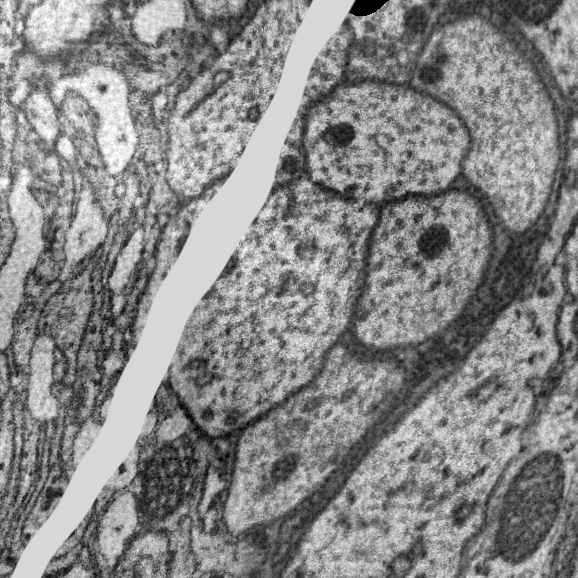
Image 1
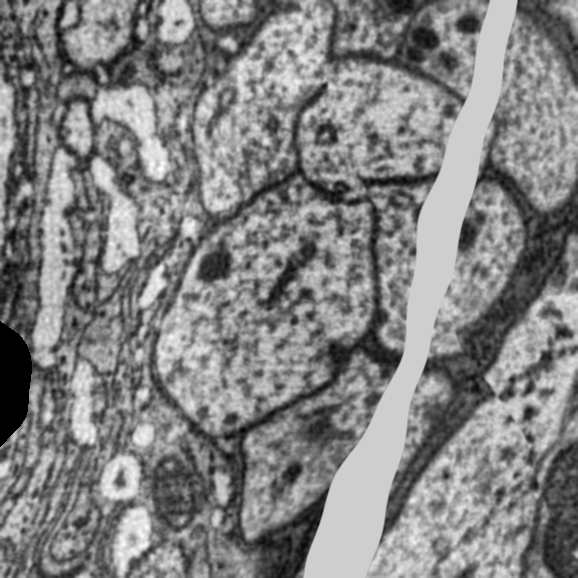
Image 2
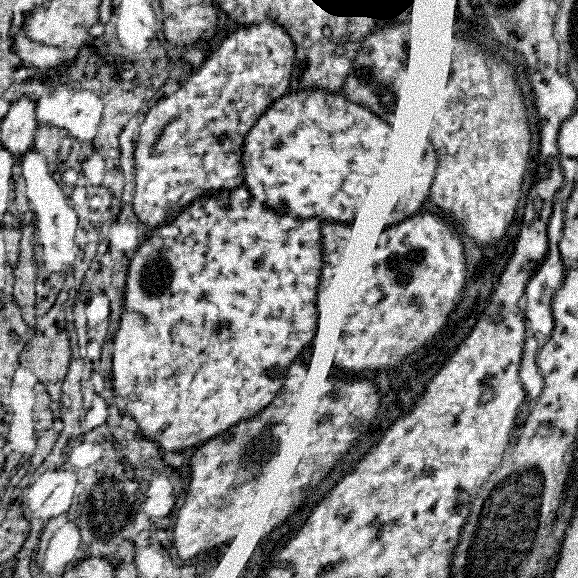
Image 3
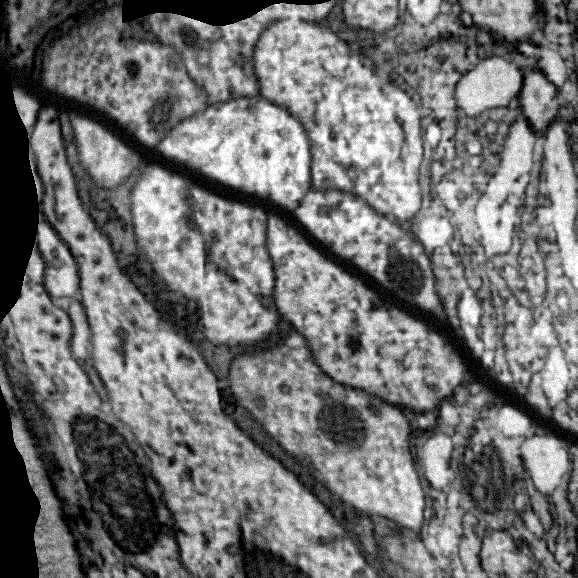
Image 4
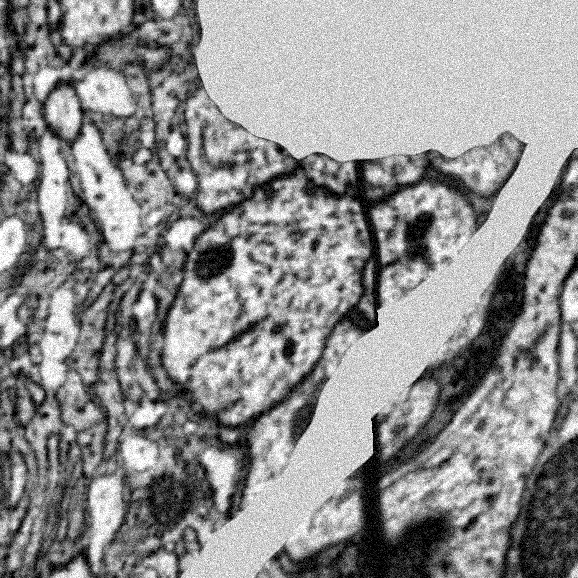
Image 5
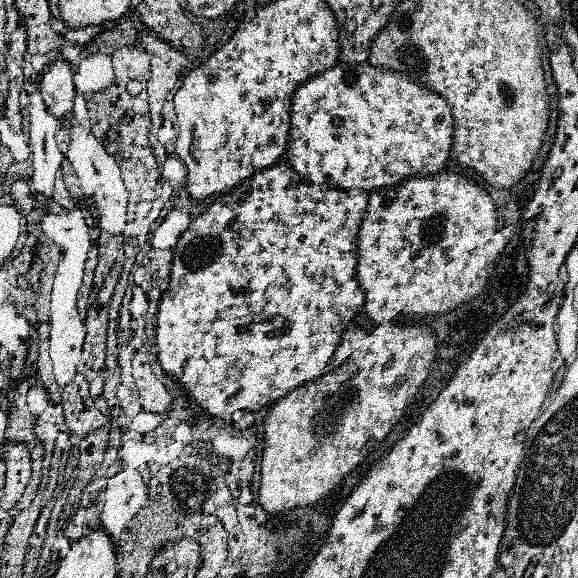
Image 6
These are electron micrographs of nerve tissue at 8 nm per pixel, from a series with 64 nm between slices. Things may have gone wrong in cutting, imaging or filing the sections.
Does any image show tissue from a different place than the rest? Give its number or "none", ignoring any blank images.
none

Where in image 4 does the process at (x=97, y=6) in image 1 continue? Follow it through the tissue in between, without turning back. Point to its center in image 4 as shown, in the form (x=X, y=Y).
(x=499, y=4)

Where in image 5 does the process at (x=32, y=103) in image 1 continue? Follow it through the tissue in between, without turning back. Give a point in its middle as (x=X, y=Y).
(x=62, y=111)

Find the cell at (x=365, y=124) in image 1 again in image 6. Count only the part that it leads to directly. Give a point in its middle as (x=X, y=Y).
(x=360, y=127)

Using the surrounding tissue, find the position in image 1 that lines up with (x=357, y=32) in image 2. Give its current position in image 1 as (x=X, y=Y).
(x=375, y=51)

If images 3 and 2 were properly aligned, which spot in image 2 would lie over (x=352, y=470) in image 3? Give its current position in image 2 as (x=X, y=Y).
(x=435, y=454)

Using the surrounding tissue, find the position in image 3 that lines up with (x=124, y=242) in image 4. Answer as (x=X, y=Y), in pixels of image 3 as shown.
(x=474, y=287)

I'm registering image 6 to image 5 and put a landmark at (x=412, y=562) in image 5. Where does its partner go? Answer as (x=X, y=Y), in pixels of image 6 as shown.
(x=432, y=528)

